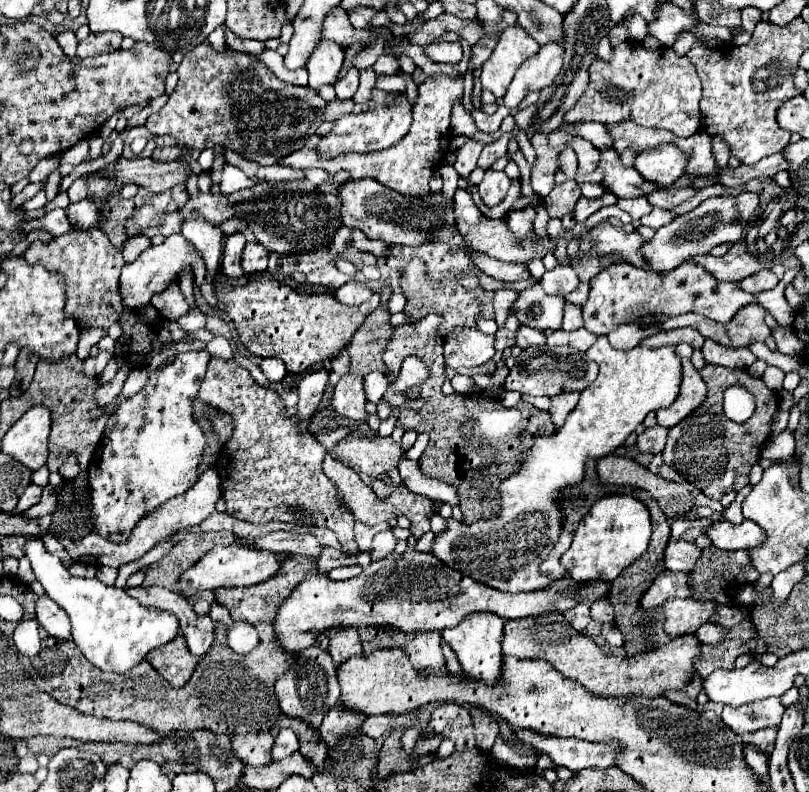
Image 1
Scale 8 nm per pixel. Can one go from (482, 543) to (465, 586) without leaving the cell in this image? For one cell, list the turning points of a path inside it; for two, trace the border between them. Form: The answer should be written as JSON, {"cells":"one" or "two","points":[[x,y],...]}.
{"cells":"two","points":[[431,552],[431,555],[434,555],[439,561],[481,583],[485,583],[485,585],[490,585],[495,589],[509,593],[522,592]]}

